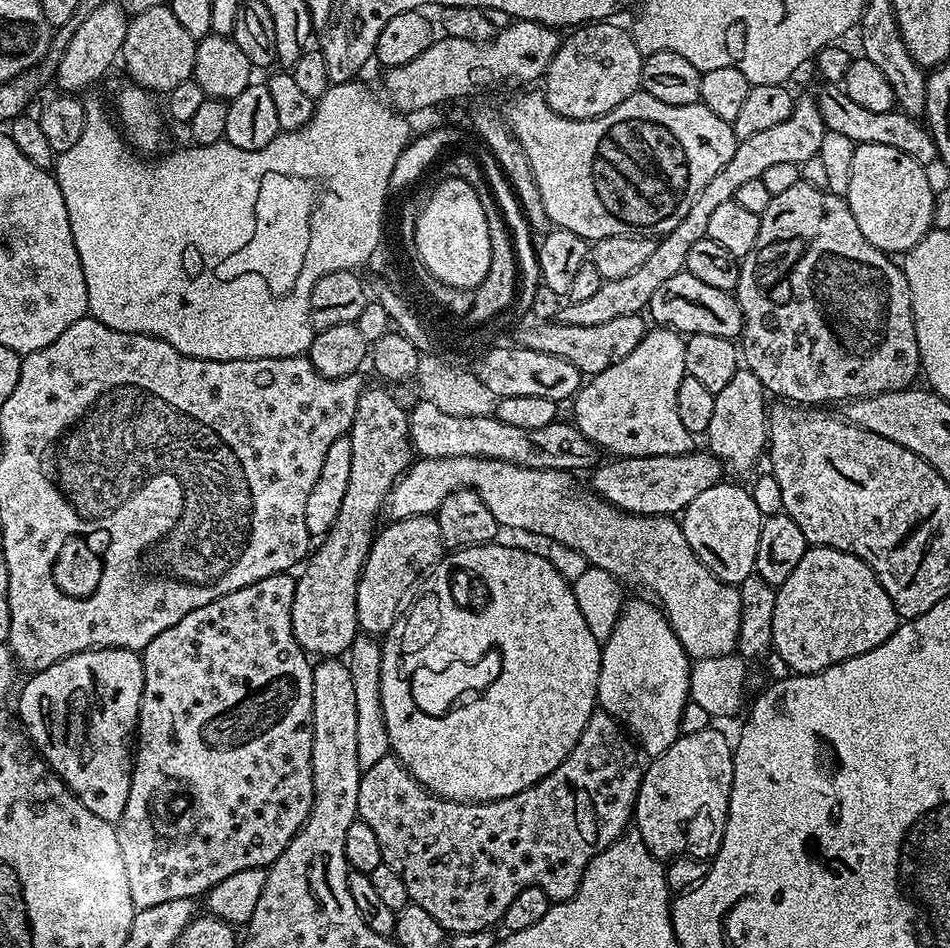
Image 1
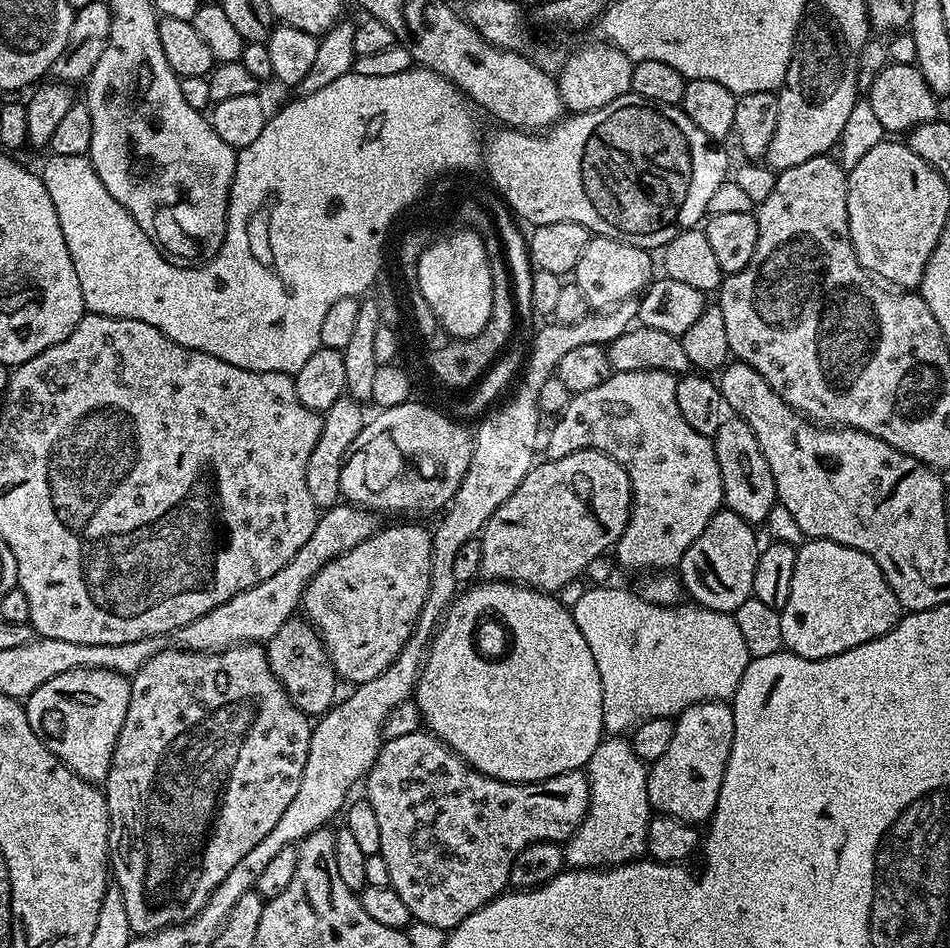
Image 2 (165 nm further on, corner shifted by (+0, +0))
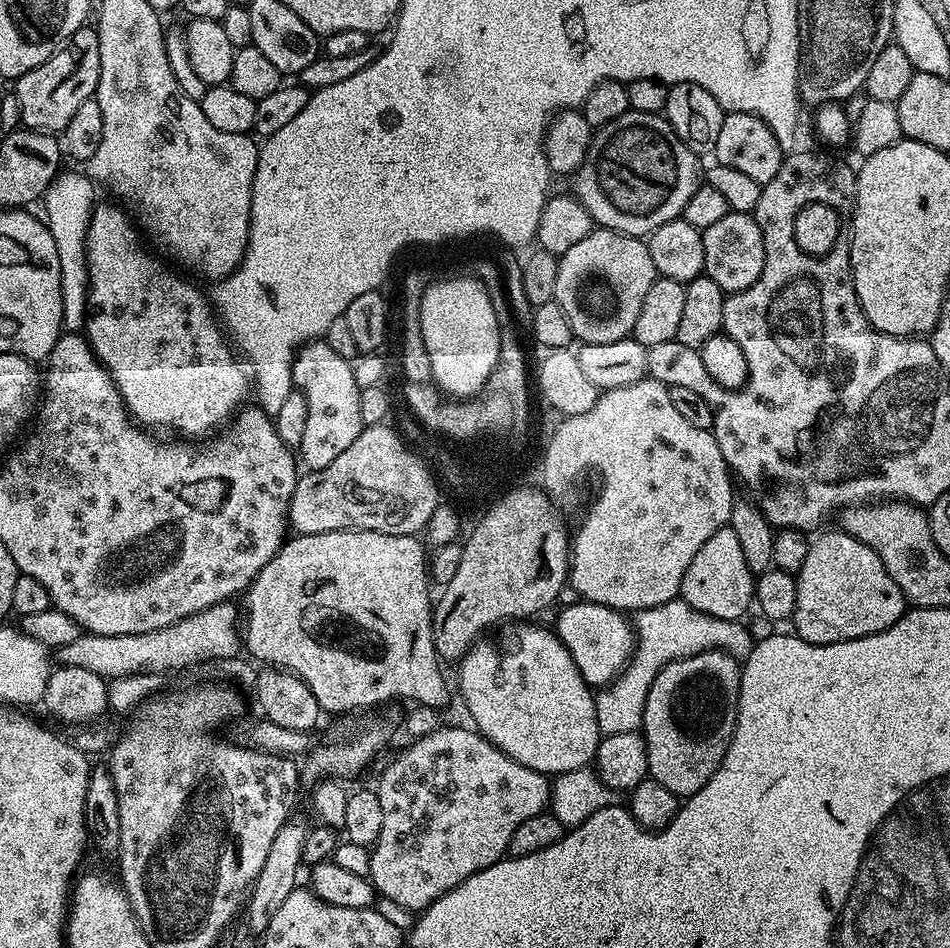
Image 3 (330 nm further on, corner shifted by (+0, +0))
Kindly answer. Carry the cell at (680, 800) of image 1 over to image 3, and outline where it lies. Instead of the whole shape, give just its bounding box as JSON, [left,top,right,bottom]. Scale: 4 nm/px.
[642,650,741,797]

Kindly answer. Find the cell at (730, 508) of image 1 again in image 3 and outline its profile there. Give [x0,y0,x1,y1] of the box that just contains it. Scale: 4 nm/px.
[680,526,754,620]

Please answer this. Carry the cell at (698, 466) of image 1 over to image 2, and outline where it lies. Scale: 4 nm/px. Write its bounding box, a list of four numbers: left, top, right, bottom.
[480,448,632,594]

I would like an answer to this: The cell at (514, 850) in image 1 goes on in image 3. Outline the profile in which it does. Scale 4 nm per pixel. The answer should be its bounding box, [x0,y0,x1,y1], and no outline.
[370,726,550,914]

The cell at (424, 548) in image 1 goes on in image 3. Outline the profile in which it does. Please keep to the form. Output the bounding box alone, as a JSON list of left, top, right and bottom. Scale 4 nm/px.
[242,530,448,713]

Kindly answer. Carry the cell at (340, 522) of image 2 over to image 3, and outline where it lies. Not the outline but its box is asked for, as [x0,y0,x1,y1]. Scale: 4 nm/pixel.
[58,603,242,681]

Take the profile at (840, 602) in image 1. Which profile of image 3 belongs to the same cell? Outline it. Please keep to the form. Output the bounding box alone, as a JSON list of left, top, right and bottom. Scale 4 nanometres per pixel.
[790,530,906,646]

